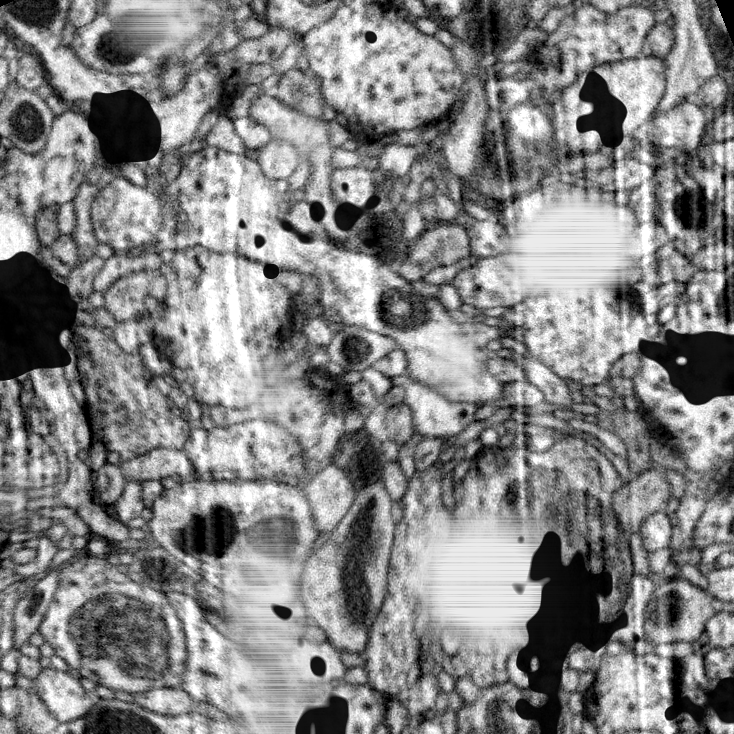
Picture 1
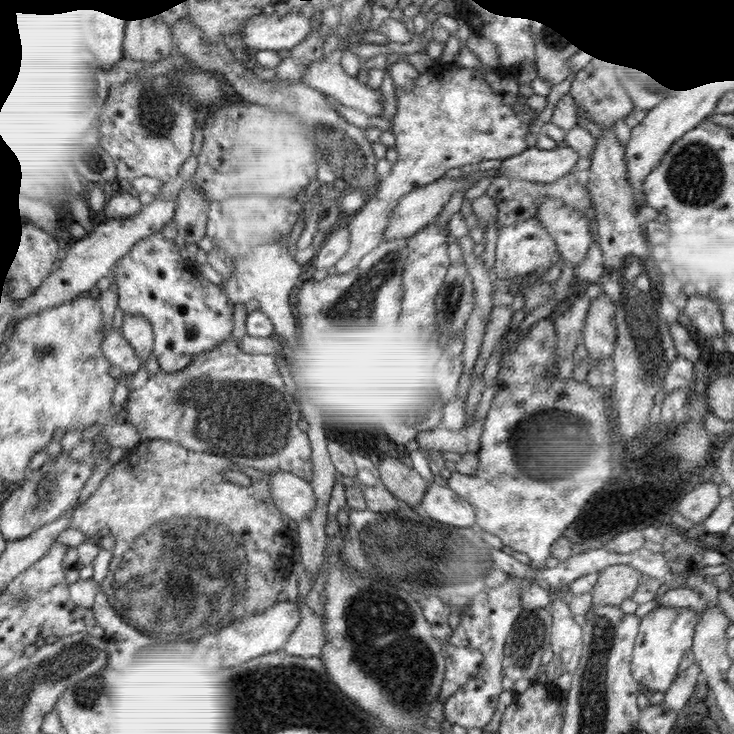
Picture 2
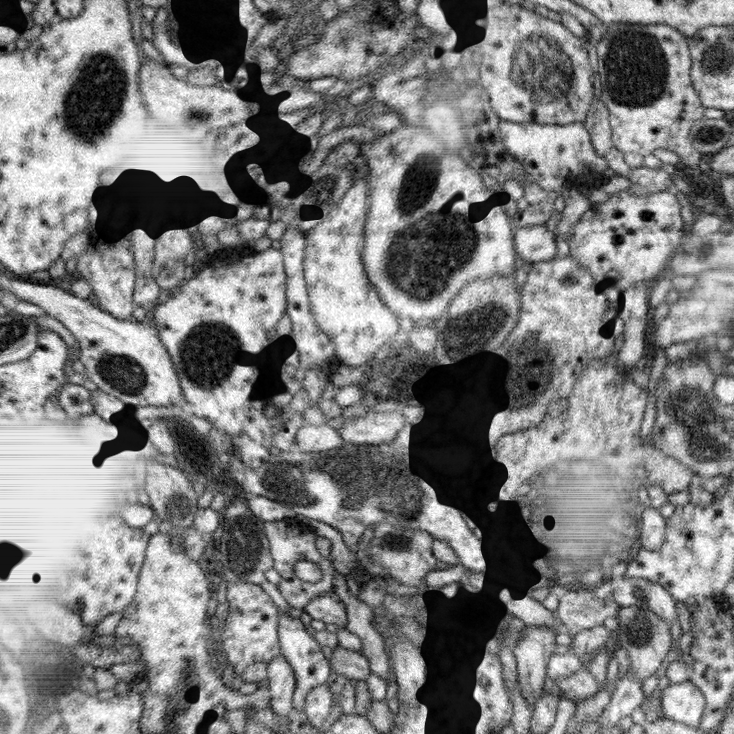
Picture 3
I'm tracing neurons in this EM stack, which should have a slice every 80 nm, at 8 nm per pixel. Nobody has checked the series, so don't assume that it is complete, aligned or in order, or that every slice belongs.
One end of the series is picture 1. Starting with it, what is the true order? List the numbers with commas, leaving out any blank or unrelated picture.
1, 3, 2

